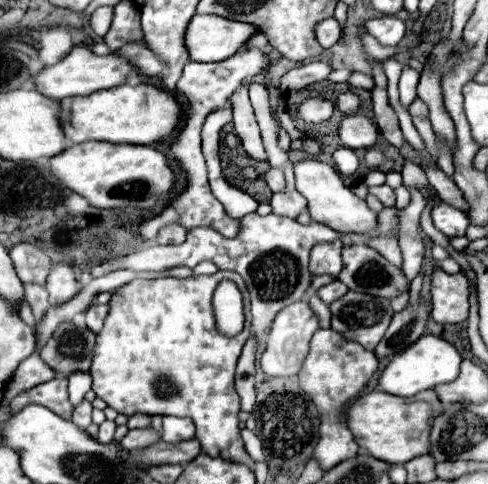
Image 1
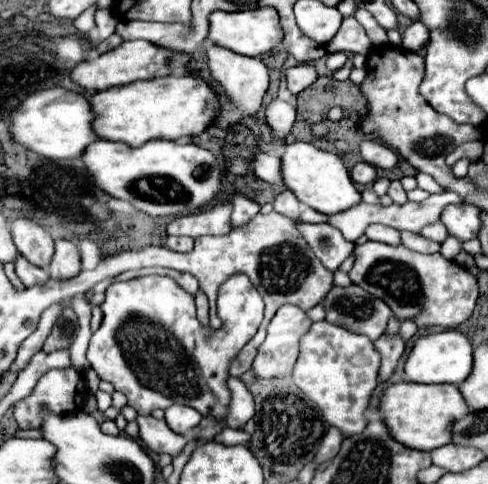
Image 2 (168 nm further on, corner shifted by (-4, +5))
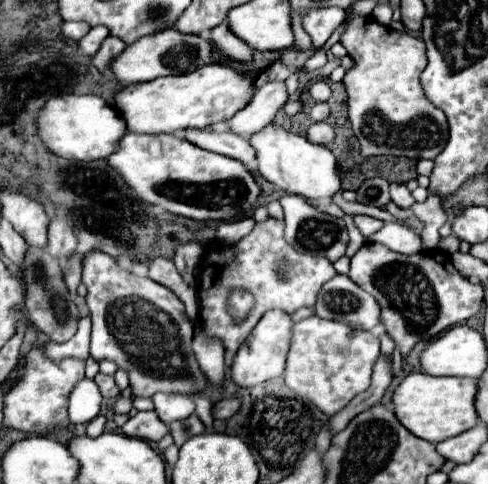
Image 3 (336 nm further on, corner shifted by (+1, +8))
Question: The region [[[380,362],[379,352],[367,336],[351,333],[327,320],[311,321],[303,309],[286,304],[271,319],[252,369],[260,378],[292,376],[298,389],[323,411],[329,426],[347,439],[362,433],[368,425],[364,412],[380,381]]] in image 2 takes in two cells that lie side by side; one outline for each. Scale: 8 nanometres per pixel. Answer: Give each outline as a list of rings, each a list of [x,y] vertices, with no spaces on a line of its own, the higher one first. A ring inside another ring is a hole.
[[[286,304],[279,307],[268,325],[265,341],[257,350],[257,356],[255,356],[252,364],[254,373],[260,378],[292,376],[295,362],[299,358],[301,338],[311,329],[313,322],[309,319],[307,313],[297,305]]]
[[[321,320],[313,322],[311,329],[301,338],[299,358],[295,362],[292,378],[298,389],[323,411],[329,426],[347,439],[362,433],[368,425],[364,412],[370,395],[380,381],[380,362],[379,352],[367,336],[351,333],[339,325]]]

